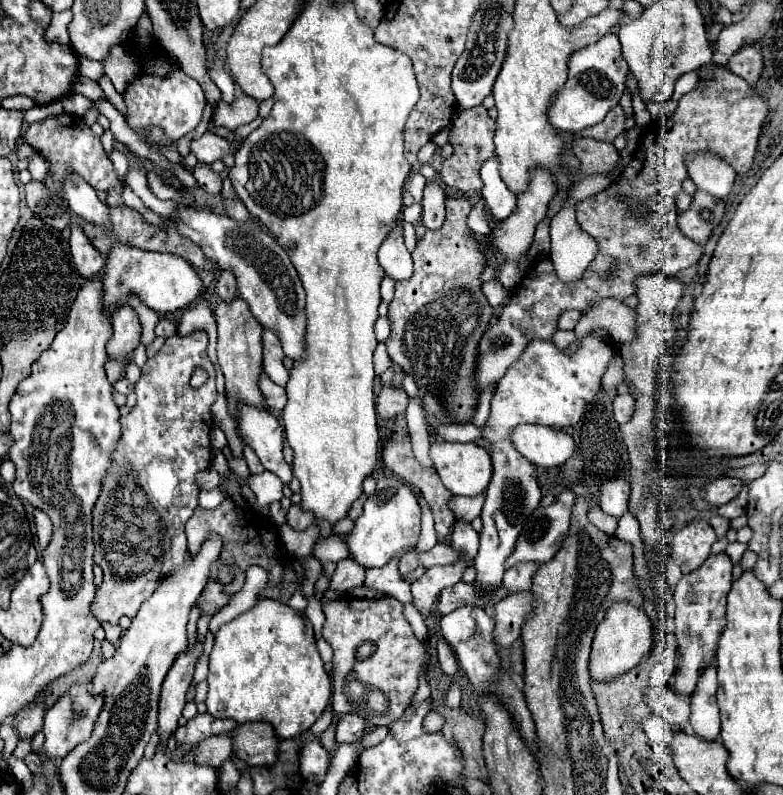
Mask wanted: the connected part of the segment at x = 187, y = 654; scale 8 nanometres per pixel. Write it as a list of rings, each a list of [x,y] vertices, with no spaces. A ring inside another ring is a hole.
[[[196,643],[192,651],[184,651],[172,665],[170,673],[164,679],[162,693],[160,693],[160,705],[158,705],[158,745],[166,745],[170,735],[178,727],[178,717],[182,715],[182,709],[186,705],[186,691],[192,683],[194,665],[202,653],[202,647]]]

